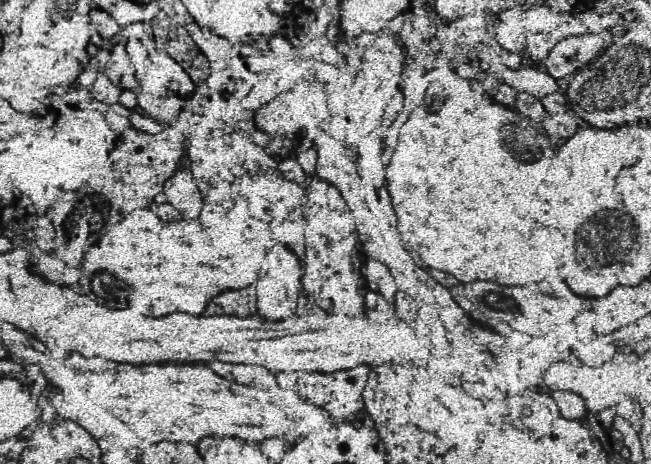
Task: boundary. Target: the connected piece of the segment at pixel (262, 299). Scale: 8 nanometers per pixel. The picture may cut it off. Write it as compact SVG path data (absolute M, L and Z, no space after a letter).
M276 244L268 250L260 276L254 284L256 288L256 296L258 296L258 316L264 320L286 320L290 316L294 316L296 308L298 308L298 298L302 294L302 264L298 256L286 248L284 244Z

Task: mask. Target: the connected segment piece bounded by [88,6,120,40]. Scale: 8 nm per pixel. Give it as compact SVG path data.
M92 6L92 8L88 8L88 14L90 14L92 32L96 32L102 40L110 40L112 36L116 36L120 32L120 26L106 12Z

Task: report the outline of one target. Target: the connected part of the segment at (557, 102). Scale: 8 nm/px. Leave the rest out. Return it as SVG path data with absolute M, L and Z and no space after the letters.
M552 92L552 94L544 96L540 102L544 104L544 110L548 114L558 114L558 112L564 112L566 110L566 100L558 92Z

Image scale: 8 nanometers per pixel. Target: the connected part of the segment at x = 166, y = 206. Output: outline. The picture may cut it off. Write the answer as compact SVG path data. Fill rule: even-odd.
M164 202L164 204L160 204L158 206L158 210L156 210L156 214L160 216L160 218L164 218L164 220L170 220L170 222L176 222L176 220L180 220L182 218L182 214L170 204L170 202Z

